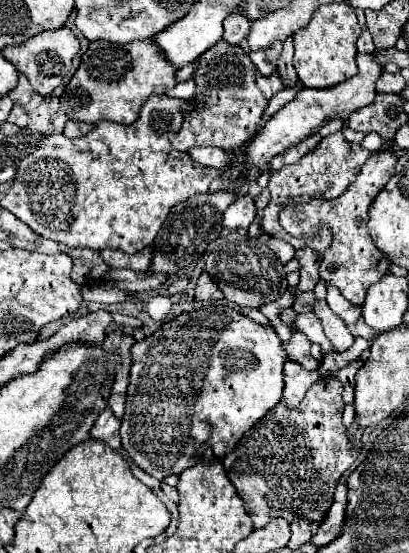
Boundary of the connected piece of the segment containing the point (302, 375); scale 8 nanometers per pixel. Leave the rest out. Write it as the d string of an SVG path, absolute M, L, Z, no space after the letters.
M297 361L285 363L285 389L283 389L283 401L285 407L297 407L297 403L303 401L305 391L319 379L317 371L305 371Z

